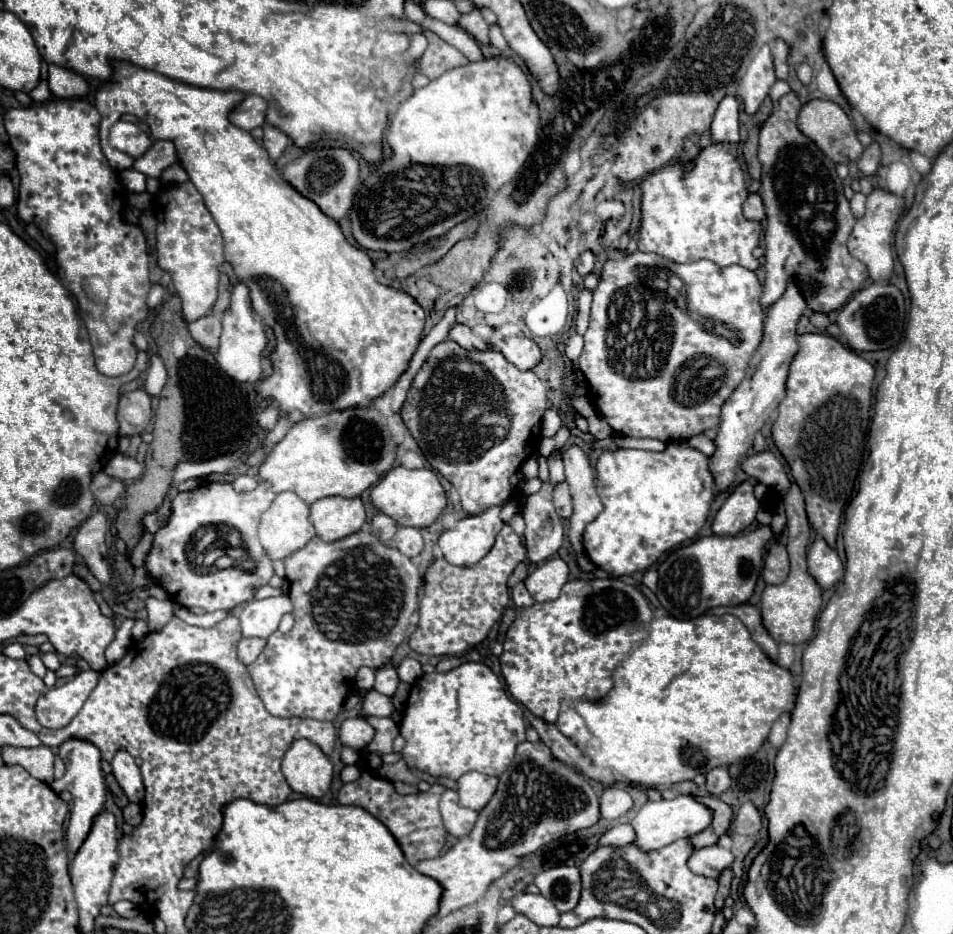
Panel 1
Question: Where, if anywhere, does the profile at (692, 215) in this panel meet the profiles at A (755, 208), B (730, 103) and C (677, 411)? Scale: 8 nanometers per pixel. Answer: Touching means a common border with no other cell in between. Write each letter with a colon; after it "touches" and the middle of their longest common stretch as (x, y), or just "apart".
A: touches (748, 218)
B: touches (719, 143)
C: touches (696, 260)

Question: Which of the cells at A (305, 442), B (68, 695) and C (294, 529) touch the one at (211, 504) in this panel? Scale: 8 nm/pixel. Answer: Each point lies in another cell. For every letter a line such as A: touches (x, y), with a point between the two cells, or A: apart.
A: touches (269, 484)
B: apart
C: touches (257, 531)

